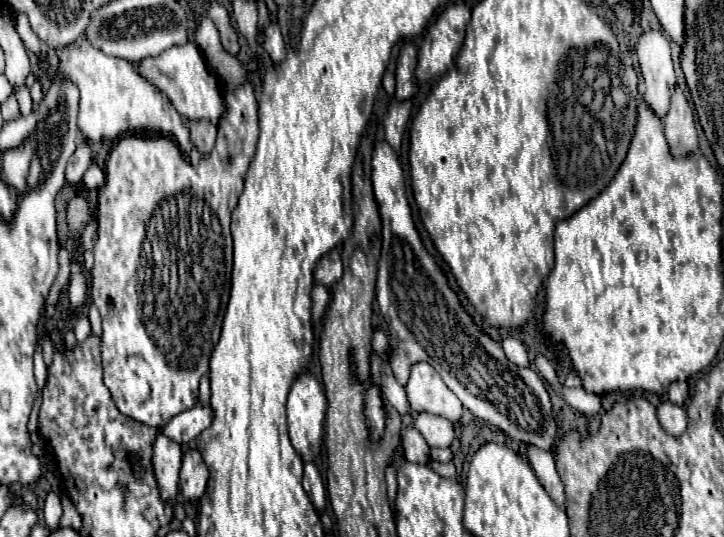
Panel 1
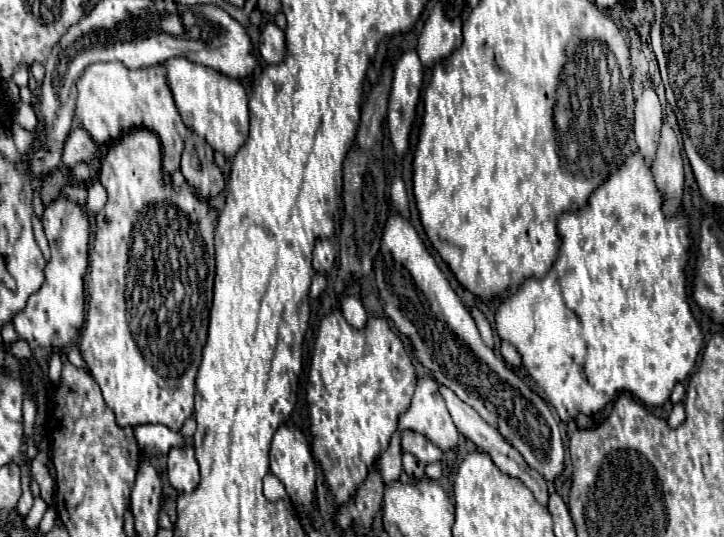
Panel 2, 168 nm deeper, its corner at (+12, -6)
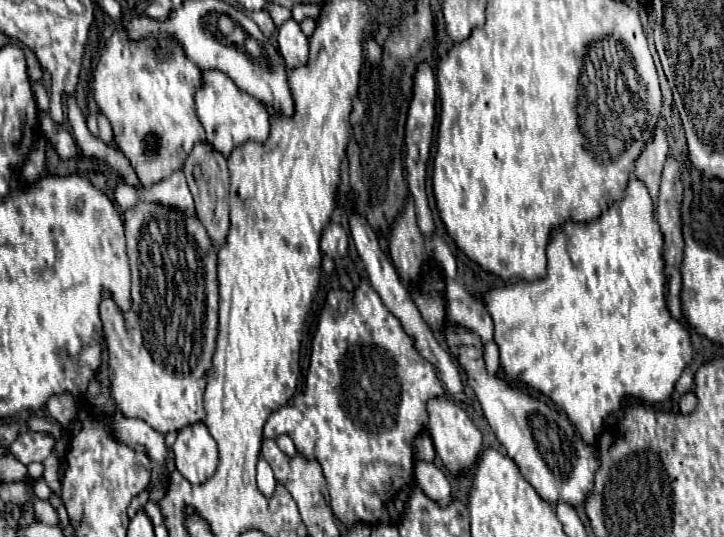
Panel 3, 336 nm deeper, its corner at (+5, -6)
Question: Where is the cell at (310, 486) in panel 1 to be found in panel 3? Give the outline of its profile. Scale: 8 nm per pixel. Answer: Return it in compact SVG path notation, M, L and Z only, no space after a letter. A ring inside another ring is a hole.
M259 463L259 465L257 465L257 485L259 485L259 491L261 491L265 497L271 497L273 491L275 491L273 469L271 469L267 463Z

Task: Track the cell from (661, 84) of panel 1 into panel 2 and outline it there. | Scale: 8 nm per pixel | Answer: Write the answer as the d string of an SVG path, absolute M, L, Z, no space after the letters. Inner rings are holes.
M644 89L642 97L636 99L634 113L636 113L636 123L634 123L636 151L644 157L646 165L652 165L662 125L662 107L654 89Z

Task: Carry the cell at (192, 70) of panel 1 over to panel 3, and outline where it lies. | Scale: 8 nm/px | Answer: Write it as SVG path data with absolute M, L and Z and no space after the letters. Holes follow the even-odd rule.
M203 71L201 87L195 93L195 111L203 129L207 131L207 141L225 157L229 157L231 151L245 141L253 139L263 143L269 137L269 113L265 105L249 93L237 89L223 71Z

